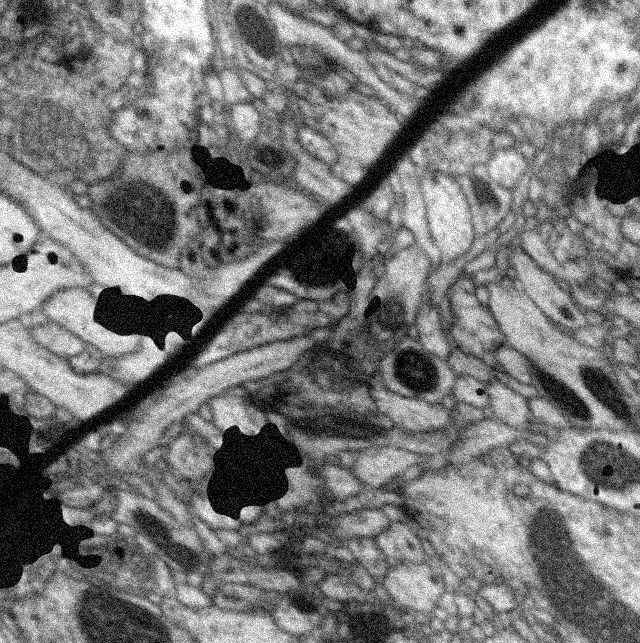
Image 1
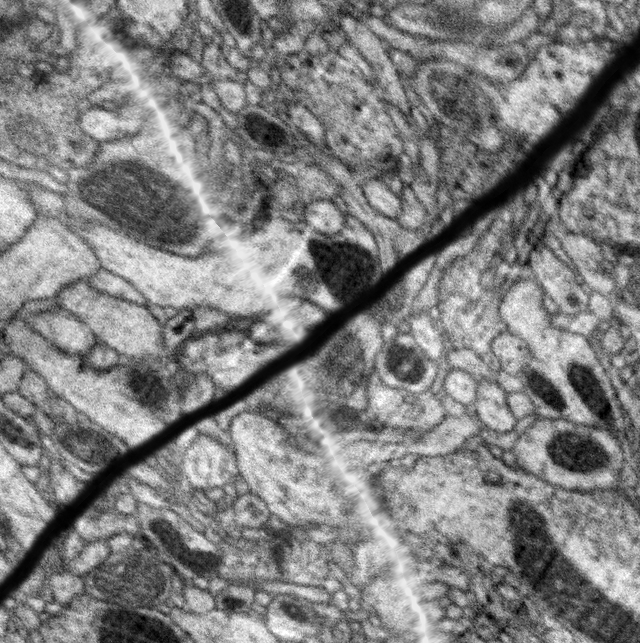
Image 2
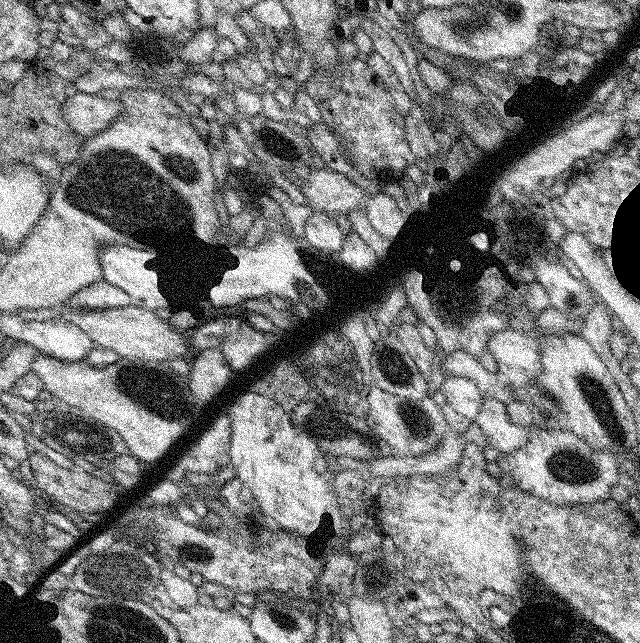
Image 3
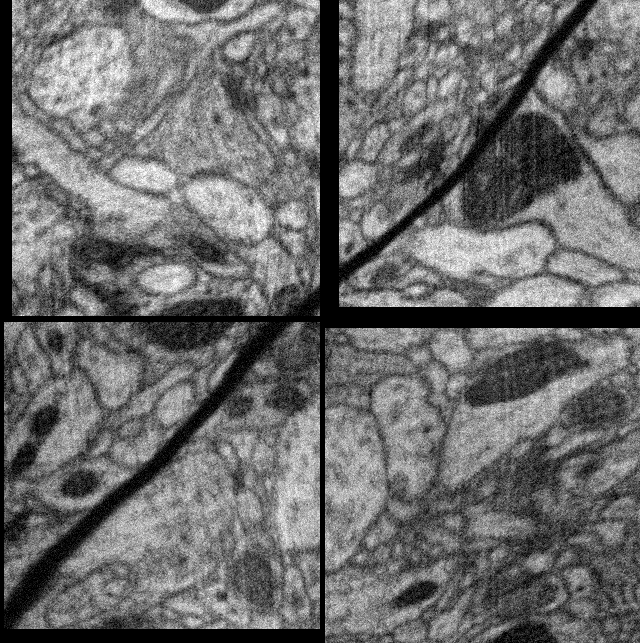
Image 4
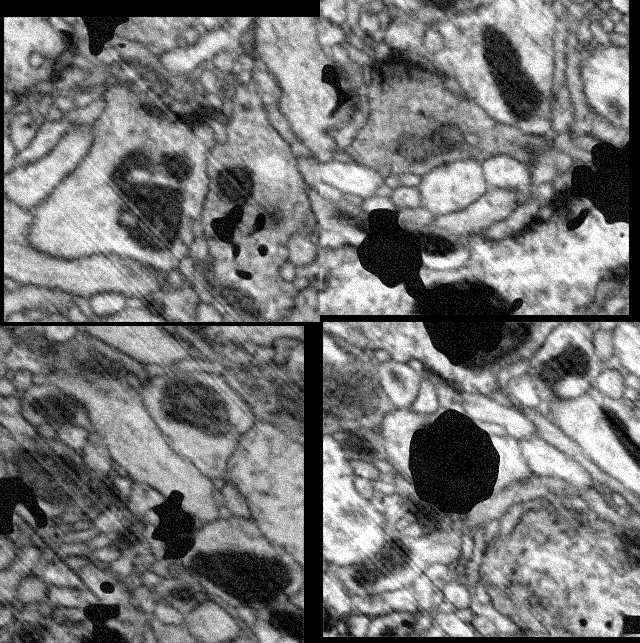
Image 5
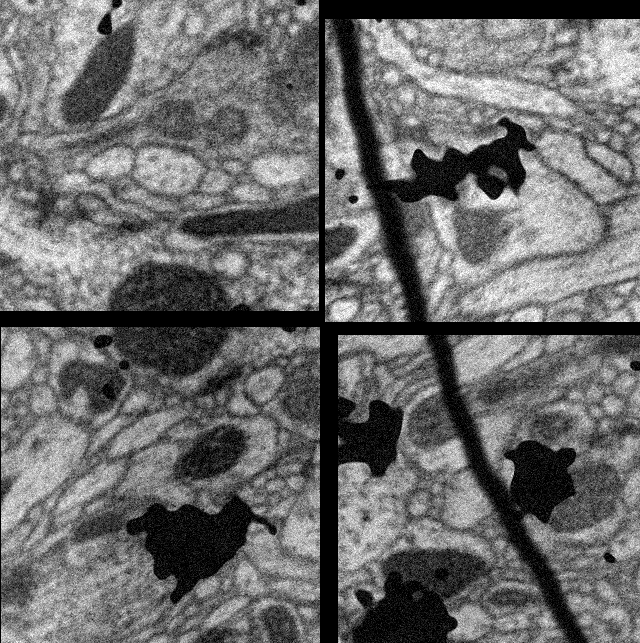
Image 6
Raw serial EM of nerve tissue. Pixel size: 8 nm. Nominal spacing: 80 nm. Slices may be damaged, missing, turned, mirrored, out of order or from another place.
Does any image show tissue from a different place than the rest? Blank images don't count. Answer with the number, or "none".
none

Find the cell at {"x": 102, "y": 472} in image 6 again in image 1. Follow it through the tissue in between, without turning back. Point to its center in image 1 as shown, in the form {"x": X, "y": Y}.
{"x": 508, "y": 406}

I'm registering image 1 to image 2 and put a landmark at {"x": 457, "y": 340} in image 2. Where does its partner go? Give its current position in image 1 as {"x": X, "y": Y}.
{"x": 460, "y": 347}

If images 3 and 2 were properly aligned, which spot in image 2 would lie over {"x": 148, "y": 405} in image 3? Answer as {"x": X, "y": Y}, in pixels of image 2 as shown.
{"x": 144, "y": 412}

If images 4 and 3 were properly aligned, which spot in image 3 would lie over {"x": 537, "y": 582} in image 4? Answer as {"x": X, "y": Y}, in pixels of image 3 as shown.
{"x": 98, "y": 565}

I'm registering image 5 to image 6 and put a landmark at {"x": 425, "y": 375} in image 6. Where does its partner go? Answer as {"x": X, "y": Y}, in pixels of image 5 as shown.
{"x": 219, "y": 361}

